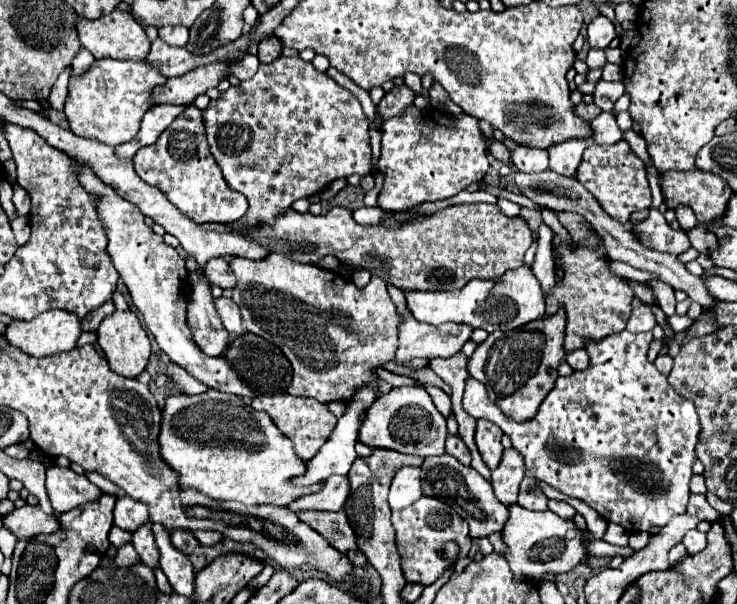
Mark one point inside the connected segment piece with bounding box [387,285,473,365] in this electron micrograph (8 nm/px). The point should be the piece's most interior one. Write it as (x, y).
(417, 340)

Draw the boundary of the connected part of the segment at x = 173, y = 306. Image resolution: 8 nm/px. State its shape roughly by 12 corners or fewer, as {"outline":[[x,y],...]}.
{"outline":[[77,159],[107,251],[173,363],[239,397],[257,393],[207,357],[185,321],[189,275],[145,215]]}

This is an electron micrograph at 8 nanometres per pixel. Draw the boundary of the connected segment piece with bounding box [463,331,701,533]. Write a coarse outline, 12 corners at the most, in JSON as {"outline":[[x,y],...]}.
{"outline":[[653,333],[585,343],[513,423],[531,477],[633,531],[689,501],[699,419],[647,359]]}

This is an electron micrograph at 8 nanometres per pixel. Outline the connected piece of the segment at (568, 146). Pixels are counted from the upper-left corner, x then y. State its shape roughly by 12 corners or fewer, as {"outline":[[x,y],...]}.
{"outline":[[567,139],[549,147],[549,169],[575,175],[585,145]]}

